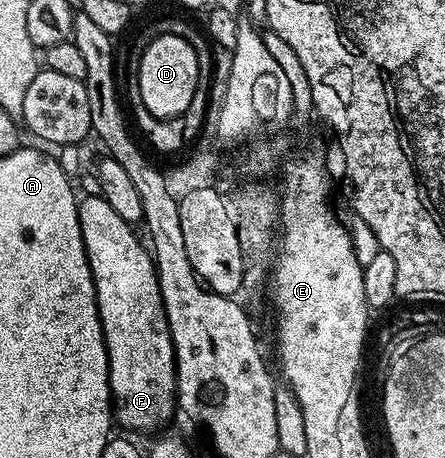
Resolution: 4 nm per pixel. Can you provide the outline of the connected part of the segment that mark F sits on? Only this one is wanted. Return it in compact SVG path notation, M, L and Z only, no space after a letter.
M92 193L92 196L89 199L81 198L79 200L78 206L80 208L80 212L78 213L78 221L80 222L80 228L82 229L82 241L84 242L84 248L86 249L86 253L88 254L88 264L90 265L90 269L92 270L92 280L94 281L94 285L96 286L96 304L98 305L98 313L100 314L100 324L102 325L102 329L104 330L104 344L106 345L106 349L108 350L108 380L110 381L110 389L112 390L112 402L114 404L114 419L117 424L120 423L124 427L129 427L132 431L156 431L159 432L161 429L159 427L164 427L168 422L172 419L172 414L177 414L178 411L178 402L176 400L176 350L174 349L174 345L172 344L172 338L170 337L170 329L168 328L168 318L166 317L166 313L164 312L164 301L162 299L162 293L160 292L160 278L156 276L156 260L152 258L152 252L149 250L147 246L144 247L140 244L140 239L135 235L133 224L127 223L126 221L122 221L122 217L118 217L118 213L114 213L114 209L110 209L110 205L104 199L101 199L99 194Z

